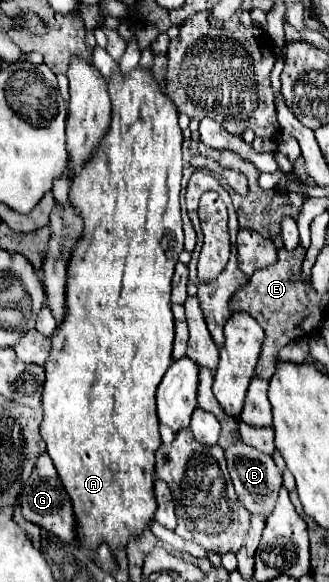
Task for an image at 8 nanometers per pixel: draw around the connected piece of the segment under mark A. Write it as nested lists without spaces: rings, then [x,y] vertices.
[[[74,57],[66,77],[70,81],[70,113],[66,123],[68,177],[70,181],[74,179],[74,183],[70,185],[68,195],[70,205],[56,203],[52,209],[48,223],[52,237],[42,261],[46,303],[56,319],[56,327],[62,321],[64,323],[52,335],[52,351],[44,365],[44,419],[40,435],[46,441],[46,453],[52,457],[58,477],[72,501],[78,543],[88,553],[94,553],[98,545],[106,543],[116,557],[116,551],[126,549],[132,537],[142,535],[154,519],[156,509],[154,461],[162,439],[154,395],[172,363],[174,315],[170,309],[170,281],[184,243],[180,217],[182,129],[178,127],[178,111],[174,103],[170,103],[168,95],[158,89],[152,73],[142,67],[136,67],[128,77],[122,77],[122,73],[116,71],[106,89],[106,81],[98,69],[90,61]]]

